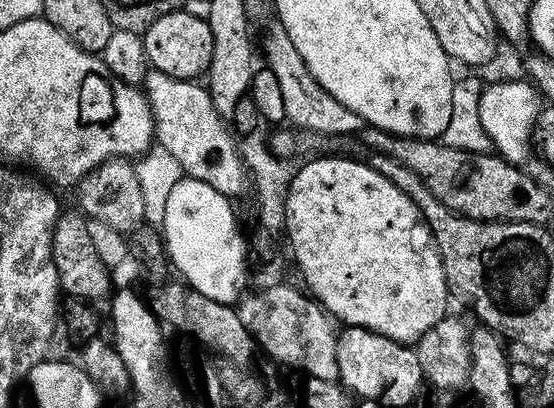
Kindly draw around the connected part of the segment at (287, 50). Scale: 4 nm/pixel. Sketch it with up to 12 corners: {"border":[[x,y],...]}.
{"border":[[277,18],[262,30],[286,120],[354,136],[364,122],[312,78]]}

